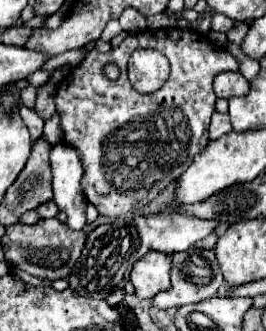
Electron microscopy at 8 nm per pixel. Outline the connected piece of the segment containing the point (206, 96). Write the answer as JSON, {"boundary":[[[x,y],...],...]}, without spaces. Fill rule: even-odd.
{"boundary":[[[164,28],[128,34],[122,44],[112,48],[108,54],[90,50],[84,62],[70,70],[70,74],[56,88],[56,110],[60,114],[60,126],[64,130],[64,142],[70,142],[70,146],[78,150],[78,156],[84,164],[82,190],[88,202],[92,202],[100,214],[120,216],[140,210],[150,200],[154,200],[170,182],[178,180],[184,174],[192,158],[208,144],[208,124],[214,112],[212,106],[216,102],[212,80],[216,74],[226,70],[238,70],[236,58],[228,56],[228,50],[212,46],[212,42],[206,40],[204,34],[188,28]],[[138,48],[158,50],[170,62],[170,78],[160,90],[152,94],[140,94],[128,82],[126,64],[130,54]],[[110,62],[120,68],[118,80],[110,80],[104,74],[104,68]]]}

